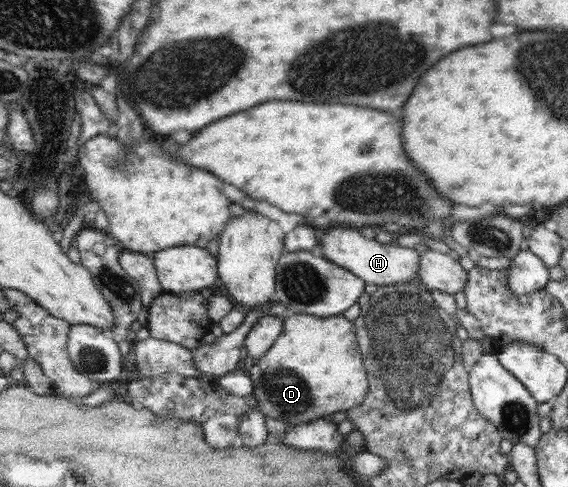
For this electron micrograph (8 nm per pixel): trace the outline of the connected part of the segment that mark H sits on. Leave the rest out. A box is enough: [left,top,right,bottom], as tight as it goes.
[317,227,420,287]

